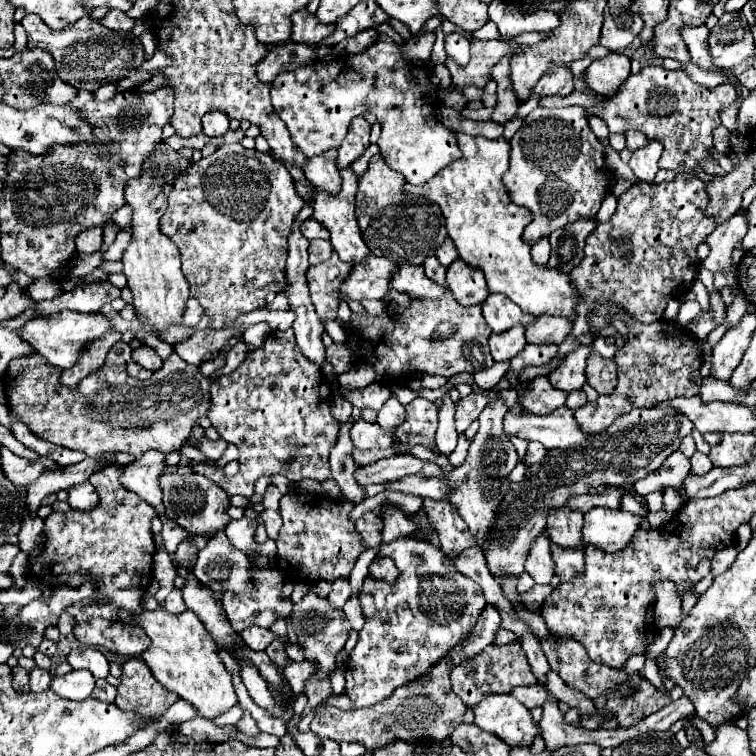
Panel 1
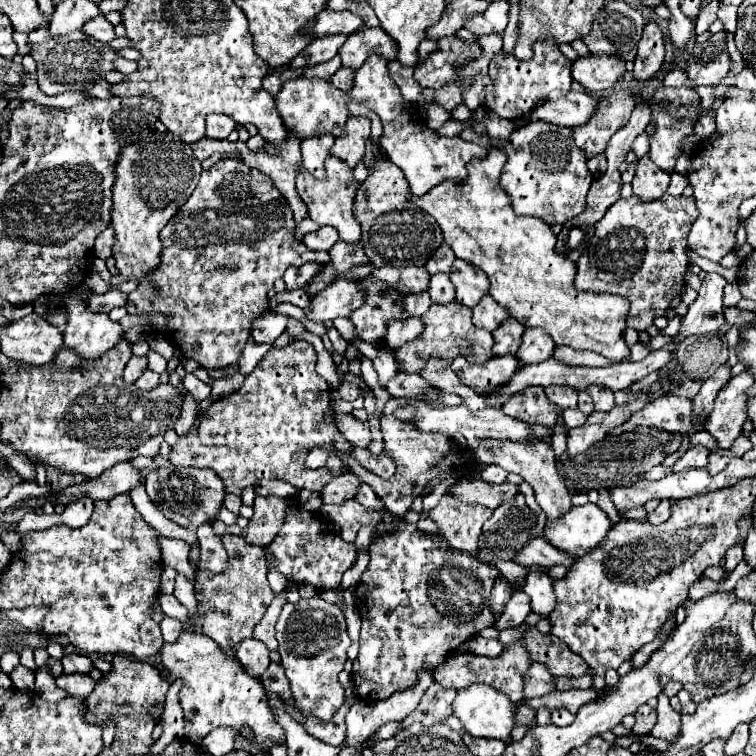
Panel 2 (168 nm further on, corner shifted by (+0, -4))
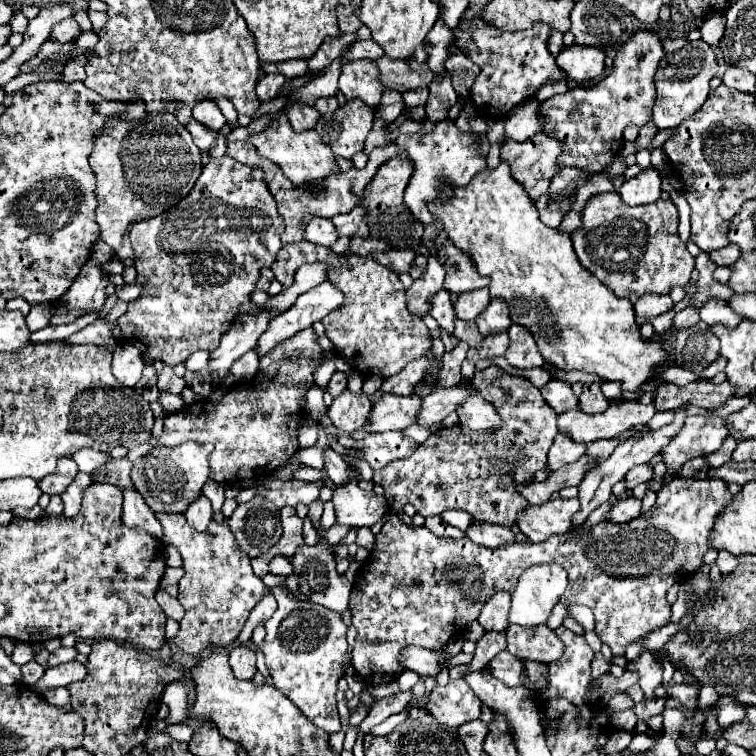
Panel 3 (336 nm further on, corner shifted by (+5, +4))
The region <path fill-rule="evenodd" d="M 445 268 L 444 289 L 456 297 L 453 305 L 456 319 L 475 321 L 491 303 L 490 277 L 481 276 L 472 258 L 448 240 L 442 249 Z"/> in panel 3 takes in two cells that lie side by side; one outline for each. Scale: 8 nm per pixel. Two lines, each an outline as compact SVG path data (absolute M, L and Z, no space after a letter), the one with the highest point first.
M450 240L442 249L442 262L445 268L443 286L451 297L489 286L490 277L481 276L475 269L472 258L463 250L459 250Z
M488 287L458 294L453 302L456 319L475 321L491 303L491 298Z

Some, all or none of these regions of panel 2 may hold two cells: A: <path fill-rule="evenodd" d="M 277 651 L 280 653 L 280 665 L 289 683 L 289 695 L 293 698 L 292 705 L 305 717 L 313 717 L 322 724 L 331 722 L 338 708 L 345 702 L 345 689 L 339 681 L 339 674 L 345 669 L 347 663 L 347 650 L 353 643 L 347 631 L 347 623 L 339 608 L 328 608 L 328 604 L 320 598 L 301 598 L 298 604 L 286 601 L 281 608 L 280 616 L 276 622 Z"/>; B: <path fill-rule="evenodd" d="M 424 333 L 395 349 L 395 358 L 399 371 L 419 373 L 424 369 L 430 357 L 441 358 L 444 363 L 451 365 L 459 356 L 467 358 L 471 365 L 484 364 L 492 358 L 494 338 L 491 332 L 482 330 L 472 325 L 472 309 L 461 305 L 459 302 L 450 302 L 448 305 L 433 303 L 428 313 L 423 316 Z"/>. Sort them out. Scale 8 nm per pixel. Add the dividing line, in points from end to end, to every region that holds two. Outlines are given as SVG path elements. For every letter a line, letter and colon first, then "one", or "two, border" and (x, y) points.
A: one
B: one

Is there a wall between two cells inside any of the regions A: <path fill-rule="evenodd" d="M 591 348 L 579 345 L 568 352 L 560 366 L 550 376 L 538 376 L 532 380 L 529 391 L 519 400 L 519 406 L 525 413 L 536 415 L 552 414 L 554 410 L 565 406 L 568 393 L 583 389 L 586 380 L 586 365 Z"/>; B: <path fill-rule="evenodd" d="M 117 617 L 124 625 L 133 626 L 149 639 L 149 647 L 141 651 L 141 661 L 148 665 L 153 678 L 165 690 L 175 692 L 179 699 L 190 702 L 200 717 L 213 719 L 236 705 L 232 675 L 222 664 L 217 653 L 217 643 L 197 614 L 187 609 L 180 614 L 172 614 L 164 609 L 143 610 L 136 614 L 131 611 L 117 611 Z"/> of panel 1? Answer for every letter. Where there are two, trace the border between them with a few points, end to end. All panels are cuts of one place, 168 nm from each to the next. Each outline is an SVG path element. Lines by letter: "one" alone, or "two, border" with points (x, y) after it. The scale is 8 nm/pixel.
A: two, border (549, 376), (548, 379), (553, 385), (558, 389), (564, 389), (568, 392)
B: one

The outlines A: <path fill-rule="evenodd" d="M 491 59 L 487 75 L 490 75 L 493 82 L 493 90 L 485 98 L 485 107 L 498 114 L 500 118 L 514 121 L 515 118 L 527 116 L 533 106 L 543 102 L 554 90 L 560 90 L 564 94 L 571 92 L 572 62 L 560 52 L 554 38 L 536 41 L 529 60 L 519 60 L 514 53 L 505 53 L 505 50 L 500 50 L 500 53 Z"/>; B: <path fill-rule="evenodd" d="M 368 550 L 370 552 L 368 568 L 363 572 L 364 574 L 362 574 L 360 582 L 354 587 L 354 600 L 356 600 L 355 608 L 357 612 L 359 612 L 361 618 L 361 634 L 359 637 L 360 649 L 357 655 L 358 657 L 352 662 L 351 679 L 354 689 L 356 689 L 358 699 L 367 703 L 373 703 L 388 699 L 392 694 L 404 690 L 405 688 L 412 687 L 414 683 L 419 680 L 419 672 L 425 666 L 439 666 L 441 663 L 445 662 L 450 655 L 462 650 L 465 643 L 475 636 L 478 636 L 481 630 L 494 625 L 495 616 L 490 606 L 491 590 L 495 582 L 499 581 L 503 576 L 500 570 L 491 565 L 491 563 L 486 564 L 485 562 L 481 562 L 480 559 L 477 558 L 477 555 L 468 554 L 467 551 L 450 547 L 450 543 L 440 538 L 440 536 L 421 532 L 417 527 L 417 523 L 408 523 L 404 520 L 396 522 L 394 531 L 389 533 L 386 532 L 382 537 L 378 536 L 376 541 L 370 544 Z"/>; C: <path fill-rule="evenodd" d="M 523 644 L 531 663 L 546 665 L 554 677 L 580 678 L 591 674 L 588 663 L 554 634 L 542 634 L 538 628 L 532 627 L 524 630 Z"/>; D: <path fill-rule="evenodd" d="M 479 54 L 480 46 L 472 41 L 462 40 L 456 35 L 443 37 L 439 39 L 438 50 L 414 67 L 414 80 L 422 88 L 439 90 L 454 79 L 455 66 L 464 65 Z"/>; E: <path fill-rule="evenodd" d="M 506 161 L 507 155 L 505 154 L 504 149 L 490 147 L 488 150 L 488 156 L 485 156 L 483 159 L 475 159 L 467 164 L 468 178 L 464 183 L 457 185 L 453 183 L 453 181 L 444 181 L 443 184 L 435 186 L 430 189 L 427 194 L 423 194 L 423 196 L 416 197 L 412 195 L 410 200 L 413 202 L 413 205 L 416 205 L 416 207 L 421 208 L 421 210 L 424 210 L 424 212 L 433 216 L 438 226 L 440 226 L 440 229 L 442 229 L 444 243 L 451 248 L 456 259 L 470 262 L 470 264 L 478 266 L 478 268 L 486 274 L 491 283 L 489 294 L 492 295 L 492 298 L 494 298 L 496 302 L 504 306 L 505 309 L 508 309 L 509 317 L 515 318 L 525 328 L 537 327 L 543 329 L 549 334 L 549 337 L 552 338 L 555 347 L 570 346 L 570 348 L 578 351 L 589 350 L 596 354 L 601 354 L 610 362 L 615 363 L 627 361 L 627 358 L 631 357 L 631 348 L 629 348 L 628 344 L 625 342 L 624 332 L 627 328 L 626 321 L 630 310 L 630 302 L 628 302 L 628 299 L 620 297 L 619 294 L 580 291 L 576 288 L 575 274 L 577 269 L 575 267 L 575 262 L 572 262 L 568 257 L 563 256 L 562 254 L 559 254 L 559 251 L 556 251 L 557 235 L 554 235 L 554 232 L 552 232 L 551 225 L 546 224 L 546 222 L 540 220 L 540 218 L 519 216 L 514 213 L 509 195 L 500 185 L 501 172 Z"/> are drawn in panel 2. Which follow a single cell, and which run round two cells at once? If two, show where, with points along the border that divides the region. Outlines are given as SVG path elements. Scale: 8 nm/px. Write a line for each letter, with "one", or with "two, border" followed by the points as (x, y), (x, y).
A: one
B: one
C: one
D: one
E: one

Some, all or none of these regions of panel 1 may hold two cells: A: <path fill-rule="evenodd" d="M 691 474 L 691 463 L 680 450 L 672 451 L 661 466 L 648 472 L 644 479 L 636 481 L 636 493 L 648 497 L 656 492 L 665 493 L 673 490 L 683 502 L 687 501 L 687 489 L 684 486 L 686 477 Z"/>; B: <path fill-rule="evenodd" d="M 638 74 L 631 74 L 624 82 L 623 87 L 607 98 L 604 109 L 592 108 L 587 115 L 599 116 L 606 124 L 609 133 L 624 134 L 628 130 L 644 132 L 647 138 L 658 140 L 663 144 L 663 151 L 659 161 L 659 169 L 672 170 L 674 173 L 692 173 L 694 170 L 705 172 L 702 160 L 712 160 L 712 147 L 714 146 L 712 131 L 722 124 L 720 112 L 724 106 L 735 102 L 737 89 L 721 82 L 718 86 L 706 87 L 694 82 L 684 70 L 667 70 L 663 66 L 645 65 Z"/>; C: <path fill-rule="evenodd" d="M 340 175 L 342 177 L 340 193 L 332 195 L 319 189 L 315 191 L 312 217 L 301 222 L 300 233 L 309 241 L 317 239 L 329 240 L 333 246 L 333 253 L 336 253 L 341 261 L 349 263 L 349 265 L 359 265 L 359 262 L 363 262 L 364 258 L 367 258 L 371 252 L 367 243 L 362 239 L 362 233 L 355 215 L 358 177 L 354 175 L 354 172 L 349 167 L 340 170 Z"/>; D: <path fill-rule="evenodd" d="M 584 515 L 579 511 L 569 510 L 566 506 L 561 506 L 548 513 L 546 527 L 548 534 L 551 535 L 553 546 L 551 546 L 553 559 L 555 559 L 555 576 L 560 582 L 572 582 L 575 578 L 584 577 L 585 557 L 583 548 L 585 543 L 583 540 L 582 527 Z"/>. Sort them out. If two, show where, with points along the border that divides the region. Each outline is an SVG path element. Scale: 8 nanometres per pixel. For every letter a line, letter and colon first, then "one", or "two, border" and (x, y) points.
A: one
B: one
C: two, border (312, 217), (319, 221), (328, 231), (329, 239)
D: two, border (553, 543), (555, 542), (563, 548), (582, 549)

